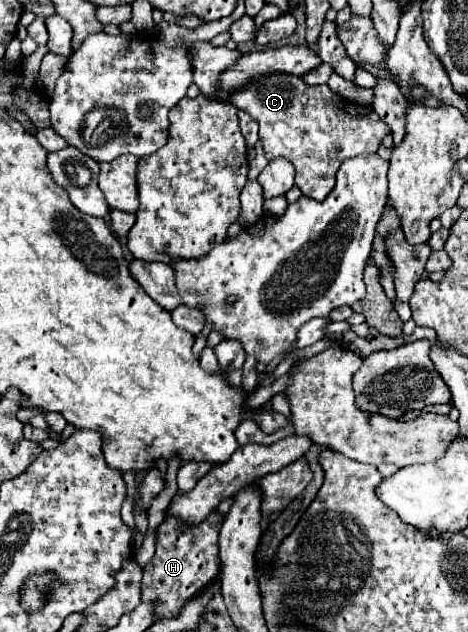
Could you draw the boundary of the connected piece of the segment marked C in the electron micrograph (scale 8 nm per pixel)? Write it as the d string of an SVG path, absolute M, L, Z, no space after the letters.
M265 75L251 81L245 89L227 97L237 109L253 115L261 125L279 125L279 131L259 131L265 157L285 157L295 165L295 185L305 197L323 201L335 187L335 173L345 159L363 153L375 153L381 139L391 133L389 127L375 117L371 107L343 101L327 85L309 87L295 75Z

